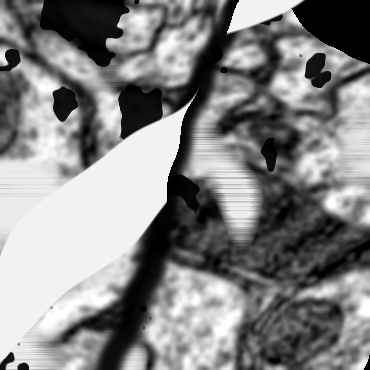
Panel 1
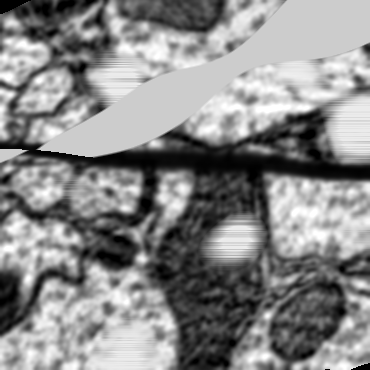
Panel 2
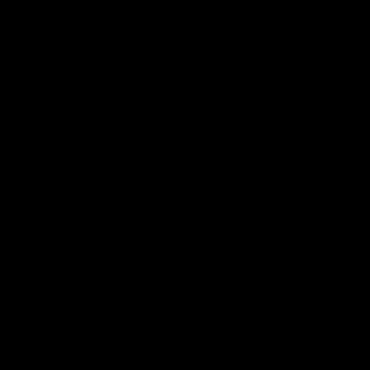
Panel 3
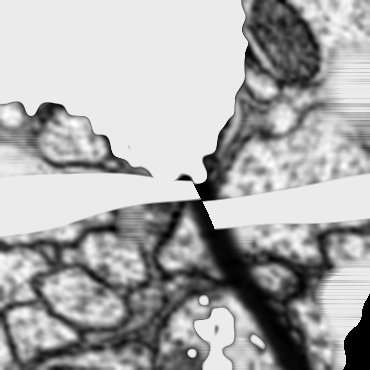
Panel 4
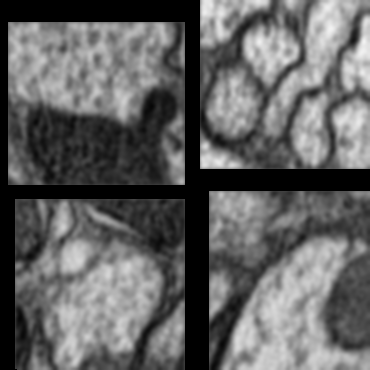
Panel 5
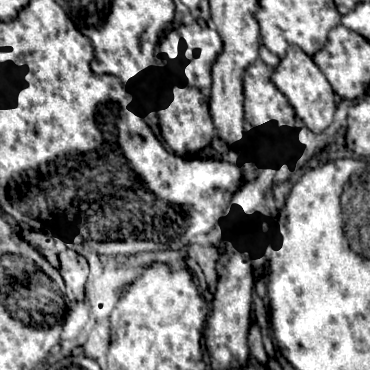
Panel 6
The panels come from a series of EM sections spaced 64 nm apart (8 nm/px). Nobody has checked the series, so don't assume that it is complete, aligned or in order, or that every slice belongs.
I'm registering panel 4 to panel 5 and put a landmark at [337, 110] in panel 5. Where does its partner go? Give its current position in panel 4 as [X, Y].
[75, 271]

